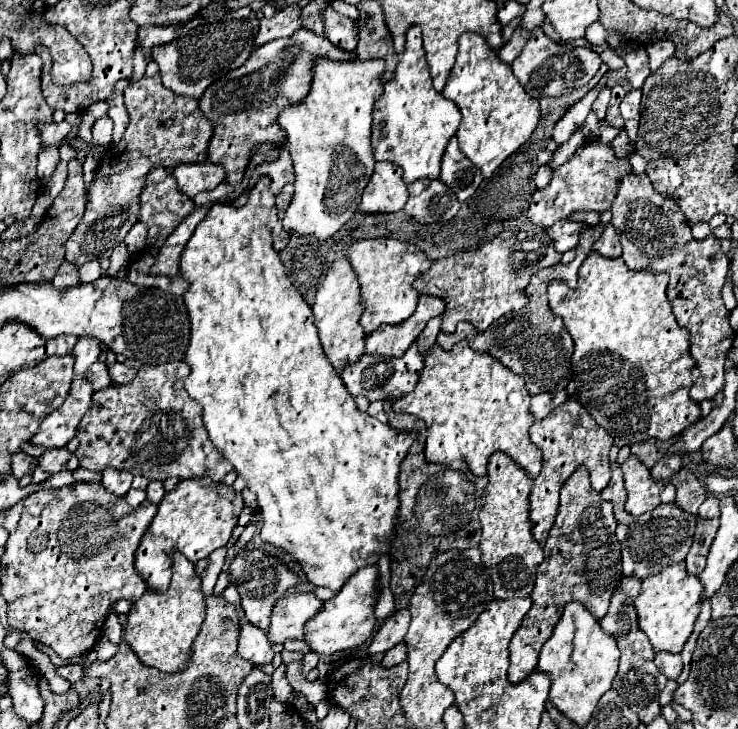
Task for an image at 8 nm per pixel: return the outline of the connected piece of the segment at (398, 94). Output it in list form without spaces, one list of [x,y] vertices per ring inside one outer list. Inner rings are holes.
[[[412,25],[406,31],[406,49],[400,53],[394,77],[382,83],[384,93],[374,103],[372,115],[372,149],[376,161],[390,161],[404,169],[404,181],[414,183],[416,179],[436,179],[440,175],[440,159],[460,125],[460,111],[454,101],[444,99],[432,87],[428,63],[422,49],[422,31]]]

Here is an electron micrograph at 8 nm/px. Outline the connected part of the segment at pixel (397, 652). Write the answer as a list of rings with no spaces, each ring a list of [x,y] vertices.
[[[402,641],[402,643],[398,643],[396,647],[392,647],[390,651],[386,651],[386,655],[384,655],[384,659],[382,659],[382,665],[384,667],[394,667],[394,665],[398,665],[400,661],[404,661],[406,659],[406,643]]]

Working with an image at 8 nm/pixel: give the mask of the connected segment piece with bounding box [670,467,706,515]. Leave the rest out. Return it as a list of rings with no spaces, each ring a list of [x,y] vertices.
[[[682,467],[678,471],[678,475],[672,475],[670,483],[676,487],[676,505],[680,505],[682,509],[696,515],[698,507],[706,499],[706,491],[704,491],[702,483],[686,467]]]

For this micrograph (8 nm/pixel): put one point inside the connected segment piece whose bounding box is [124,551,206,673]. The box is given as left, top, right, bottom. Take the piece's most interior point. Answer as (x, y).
(160, 627)

